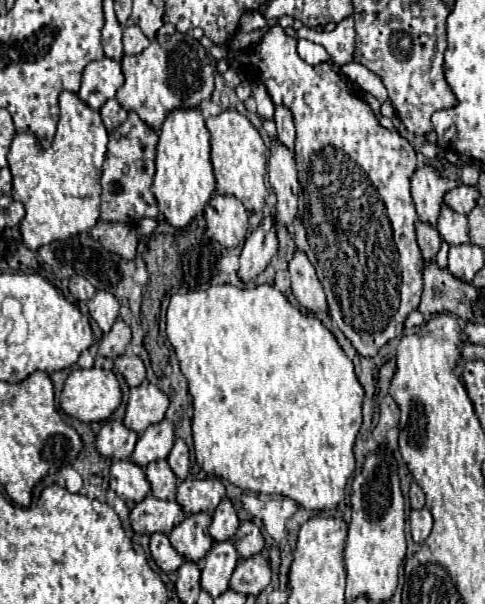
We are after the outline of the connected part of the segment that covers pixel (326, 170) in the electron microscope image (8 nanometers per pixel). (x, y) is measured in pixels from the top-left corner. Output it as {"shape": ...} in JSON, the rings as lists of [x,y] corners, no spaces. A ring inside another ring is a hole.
{"shape":[[[280,26],[270,28],[268,34],[260,40],[260,44],[252,50],[240,50],[230,52],[230,58],[226,62],[218,62],[218,70],[226,70],[232,66],[242,66],[242,62],[258,64],[260,76],[264,86],[268,88],[268,94],[274,104],[284,102],[294,116],[296,122],[296,166],[298,166],[298,180],[302,186],[300,202],[298,202],[298,216],[294,222],[296,228],[296,246],[298,250],[306,252],[306,256],[316,260],[316,272],[318,280],[322,280],[324,292],[328,300],[338,300],[340,312],[342,312],[342,326],[338,326],[344,336],[352,342],[356,352],[360,356],[376,356],[378,350],[394,340],[402,328],[404,320],[410,312],[418,308],[420,302],[420,290],[422,290],[422,252],[416,242],[414,222],[416,222],[416,208],[412,206],[410,196],[410,174],[416,170],[416,150],[408,144],[406,138],[402,138],[396,132],[390,132],[382,128],[372,114],[370,106],[354,96],[346,82],[332,70],[330,64],[318,64],[310,66],[306,64],[298,52],[296,52],[296,38],[286,36]],[[354,220],[354,234],[344,234],[348,222]],[[360,236],[360,254],[352,250],[352,238]],[[364,244],[374,244],[374,248],[380,250],[380,276],[376,268],[376,254],[368,256]],[[406,268],[406,280],[412,278],[412,300],[406,302],[406,312],[402,312],[402,318],[396,318],[396,312],[400,308],[400,288],[402,288],[402,276]]]}

